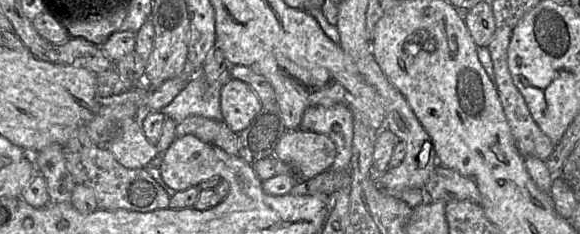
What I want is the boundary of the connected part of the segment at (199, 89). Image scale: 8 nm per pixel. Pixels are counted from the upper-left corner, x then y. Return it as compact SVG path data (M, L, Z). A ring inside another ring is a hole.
M200 70L191 71L186 87L160 112L177 124L193 115L223 120L220 93L230 79L232 78L227 70L214 83L209 84Z

